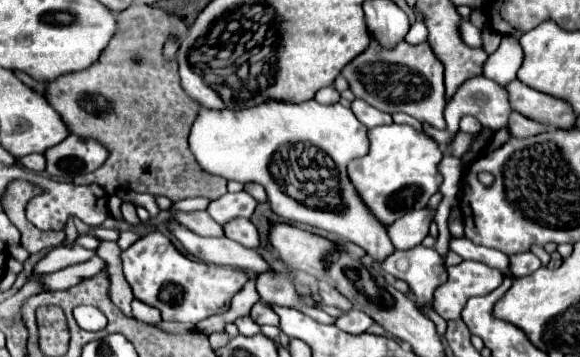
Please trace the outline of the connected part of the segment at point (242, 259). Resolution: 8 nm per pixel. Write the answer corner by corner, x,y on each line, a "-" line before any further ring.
168,221
166,227
192,255
200,257
206,263
230,265
244,271
248,269
254,275
260,275
270,269
268,263
254,249
242,247
240,243
234,243
226,237
202,237
176,221

